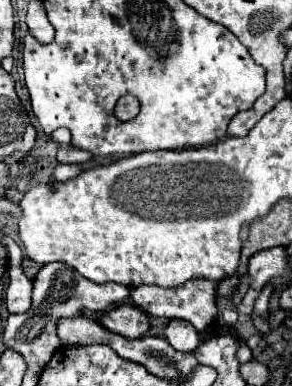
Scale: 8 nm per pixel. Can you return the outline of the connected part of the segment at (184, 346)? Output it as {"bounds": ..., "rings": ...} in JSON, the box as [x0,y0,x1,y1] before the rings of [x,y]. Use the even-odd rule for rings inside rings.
{"bounds":[164,320,200,352],"rings":[[[172,320],[166,326],[164,336],[170,342],[170,346],[180,352],[194,352],[194,348],[200,346],[200,336],[198,336],[196,328],[184,320]]]}

